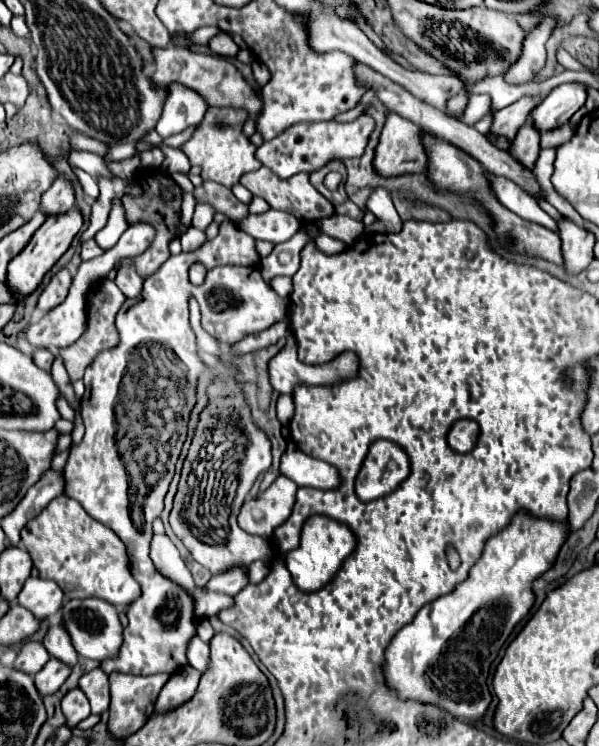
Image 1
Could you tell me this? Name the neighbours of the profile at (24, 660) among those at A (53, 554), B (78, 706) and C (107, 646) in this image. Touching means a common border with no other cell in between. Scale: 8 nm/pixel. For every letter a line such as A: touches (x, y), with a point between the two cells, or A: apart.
A: apart
B: apart
C: apart

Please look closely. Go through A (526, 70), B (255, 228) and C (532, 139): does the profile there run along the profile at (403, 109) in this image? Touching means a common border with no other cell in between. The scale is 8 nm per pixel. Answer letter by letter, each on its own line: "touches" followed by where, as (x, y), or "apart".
A: apart
B: apart
C: touches (519, 161)

